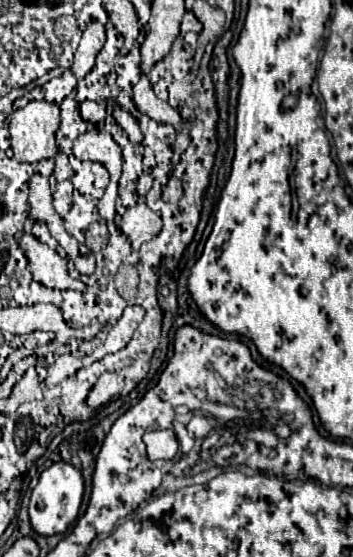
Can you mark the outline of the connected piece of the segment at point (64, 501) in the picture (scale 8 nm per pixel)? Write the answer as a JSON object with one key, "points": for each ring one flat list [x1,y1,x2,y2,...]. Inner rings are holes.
{"points":[[64,461,62,463,54,463,50,469,46,469,40,475,40,481,34,487,32,497,30,497,28,513,30,513,32,529,38,535,44,535,44,537,64,533,78,517,80,503,82,503,82,493,84,493,82,473,76,467,72,467,72,465,64,463]]}

